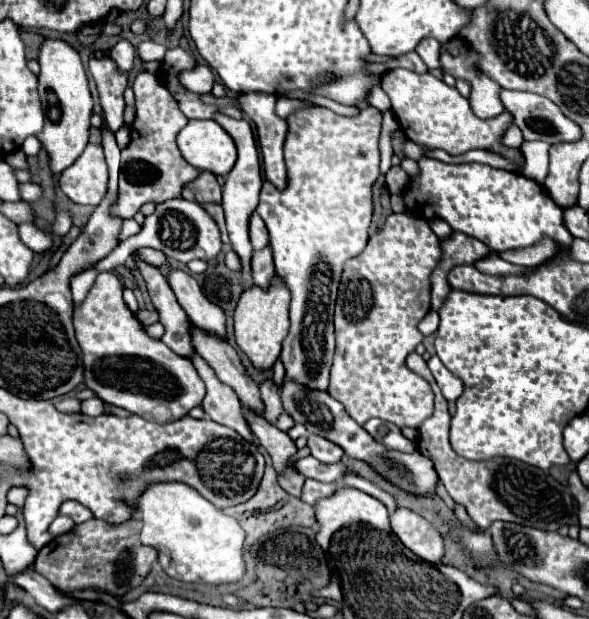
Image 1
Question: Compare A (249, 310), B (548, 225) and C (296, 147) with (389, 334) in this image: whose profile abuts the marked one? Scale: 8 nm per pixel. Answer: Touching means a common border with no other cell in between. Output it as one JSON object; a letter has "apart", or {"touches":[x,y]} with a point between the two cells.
{"A":"apart","B":{"touches":[423,218]},"C":{"touches":[334,309]}}

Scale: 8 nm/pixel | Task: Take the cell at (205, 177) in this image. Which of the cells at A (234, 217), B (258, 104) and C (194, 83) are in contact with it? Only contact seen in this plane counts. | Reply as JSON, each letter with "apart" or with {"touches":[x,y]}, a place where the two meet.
{"A":{"touches":[221,195]},"B":"apart","C":"apart"}

